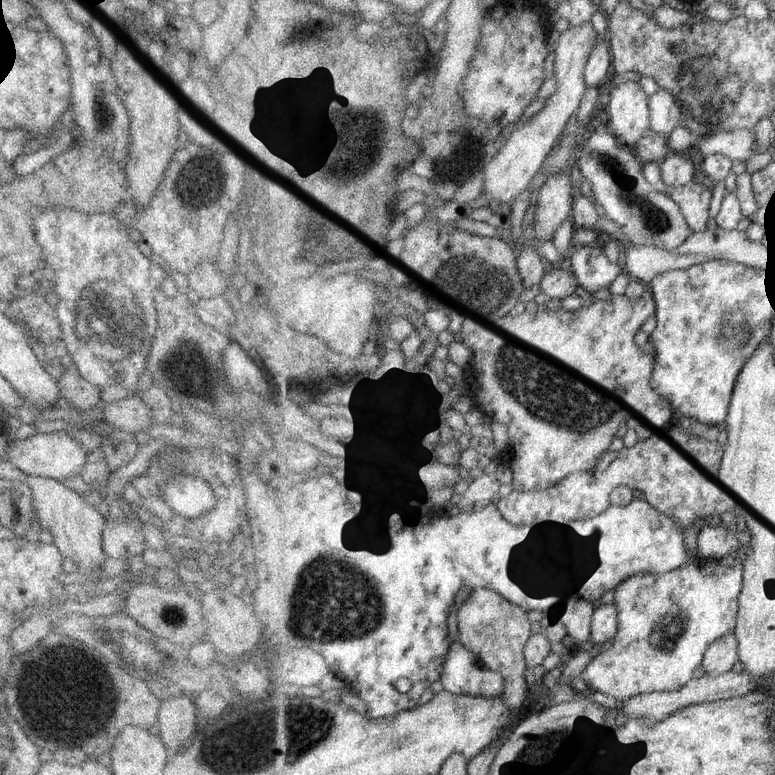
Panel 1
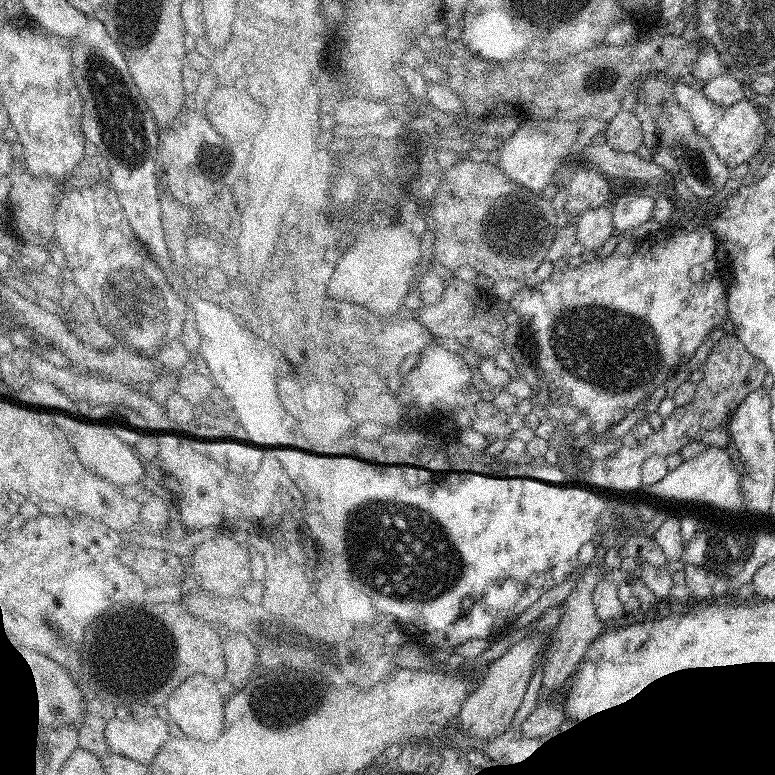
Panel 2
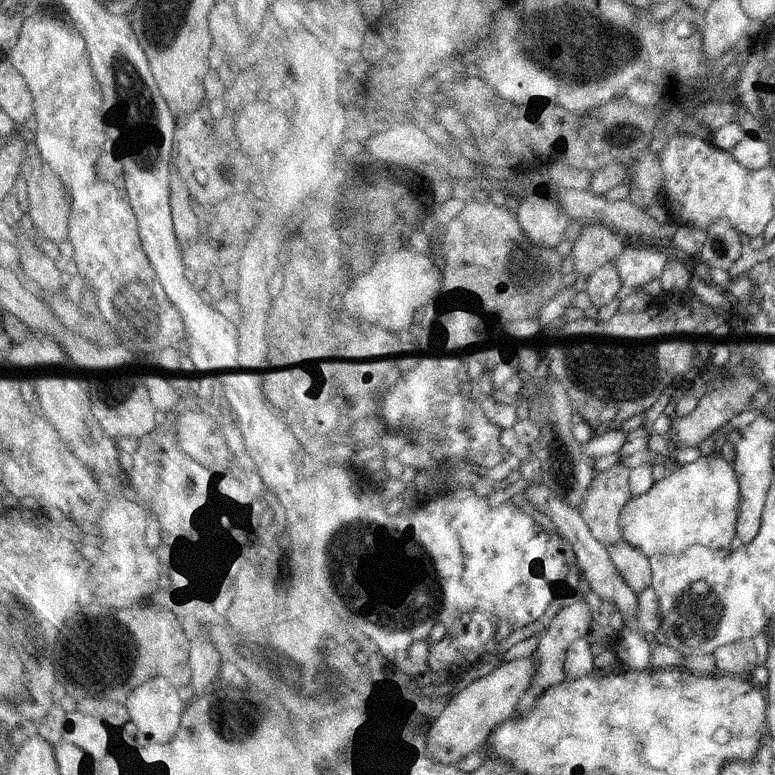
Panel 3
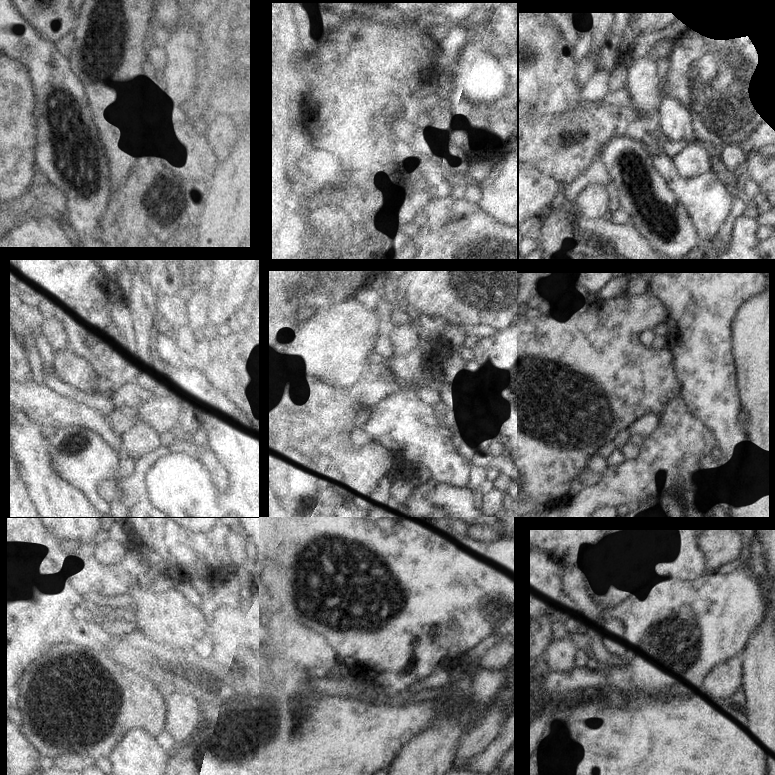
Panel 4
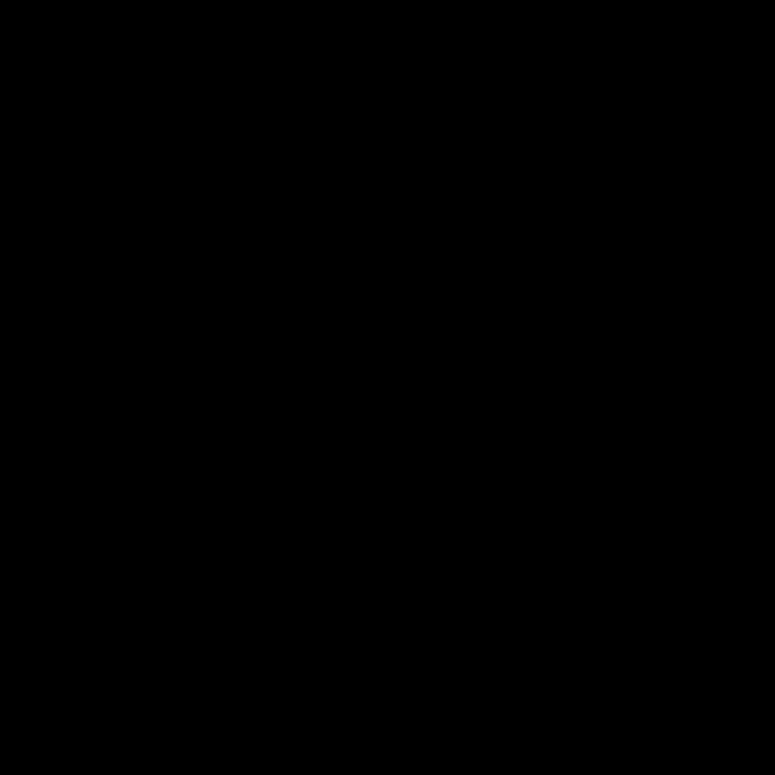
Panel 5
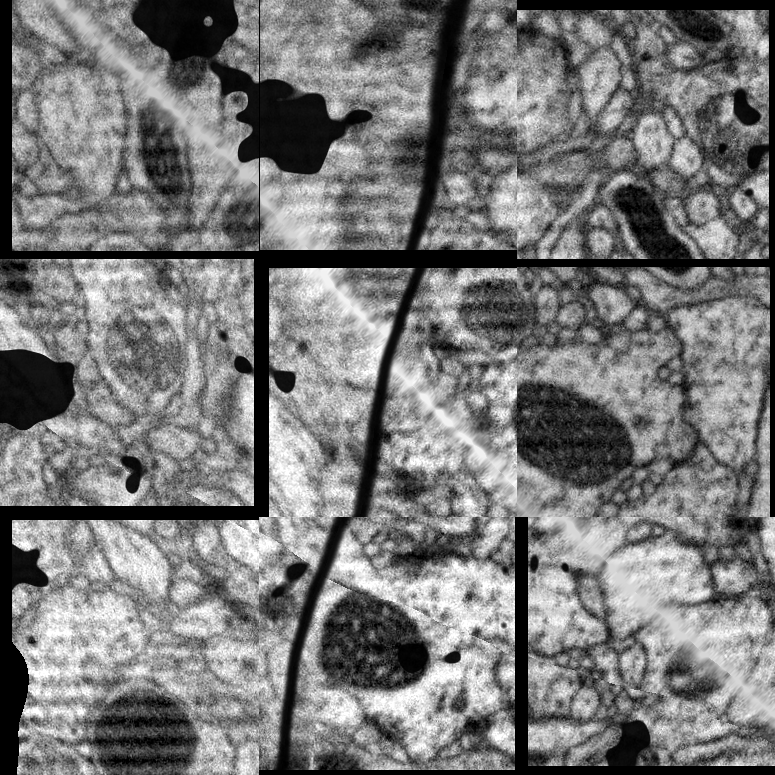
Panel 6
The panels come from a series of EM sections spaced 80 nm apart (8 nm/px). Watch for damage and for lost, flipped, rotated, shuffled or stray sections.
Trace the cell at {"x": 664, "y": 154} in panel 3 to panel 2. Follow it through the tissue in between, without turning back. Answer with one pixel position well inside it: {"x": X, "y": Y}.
{"x": 736, "y": 132}

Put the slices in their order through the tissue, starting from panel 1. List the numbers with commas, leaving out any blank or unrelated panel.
1, 6, 4, 2, 3

